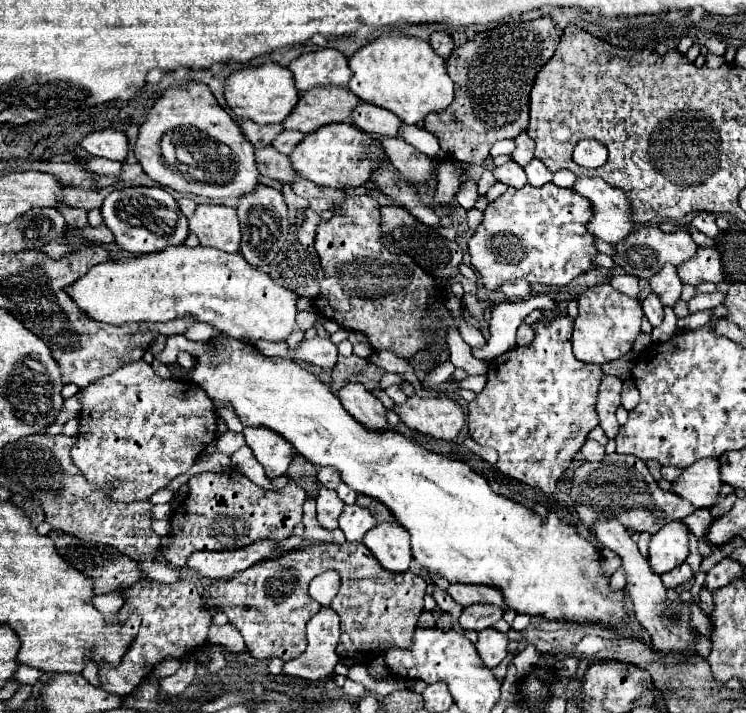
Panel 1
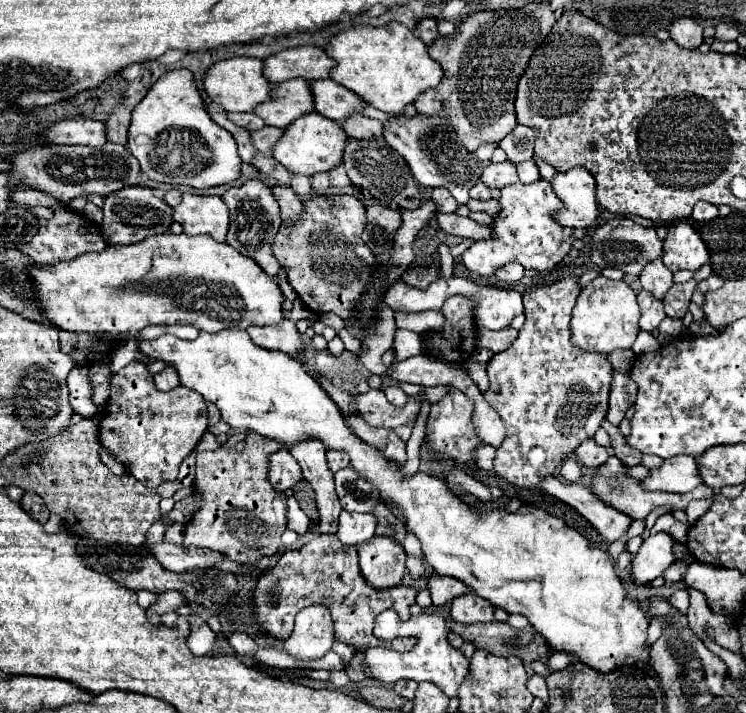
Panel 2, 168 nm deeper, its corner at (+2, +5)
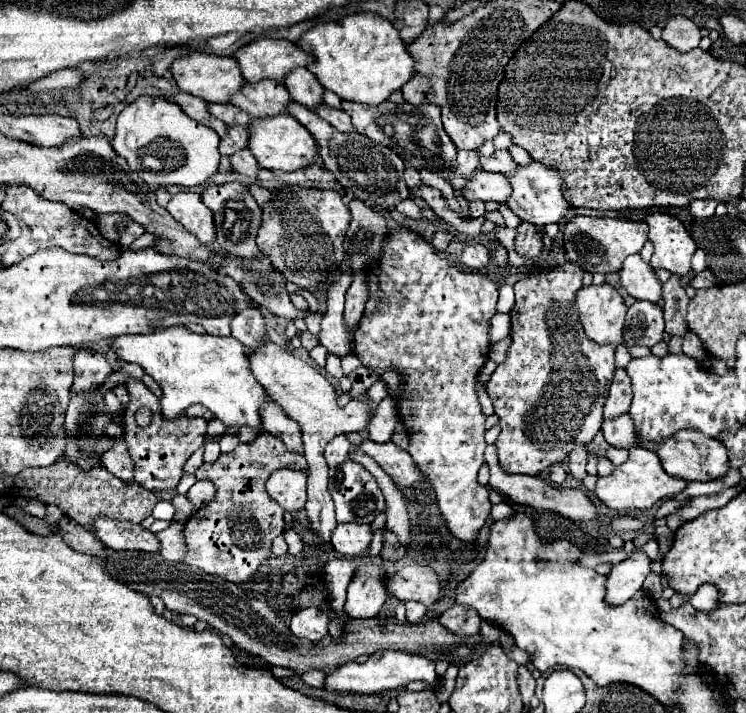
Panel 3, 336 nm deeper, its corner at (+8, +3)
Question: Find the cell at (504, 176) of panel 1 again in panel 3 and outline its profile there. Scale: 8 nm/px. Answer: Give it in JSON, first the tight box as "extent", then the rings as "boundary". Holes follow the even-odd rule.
{"extent":[465,171,509,203],"boundary":[[[477,171],[469,185],[465,187],[465,199],[481,199],[481,201],[499,201],[507,203],[509,199],[509,179],[503,173],[489,173],[489,171]]]}

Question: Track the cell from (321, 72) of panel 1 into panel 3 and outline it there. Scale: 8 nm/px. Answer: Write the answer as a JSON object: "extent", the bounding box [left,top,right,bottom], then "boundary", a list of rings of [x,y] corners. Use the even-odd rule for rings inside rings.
{"extent":[235,37,313,83],"boundary":[[[259,37],[257,41],[239,49],[235,53],[235,59],[241,65],[241,73],[247,83],[259,83],[261,79],[283,83],[291,69],[307,67],[313,63],[313,57],[299,45],[287,39],[267,37]]]}

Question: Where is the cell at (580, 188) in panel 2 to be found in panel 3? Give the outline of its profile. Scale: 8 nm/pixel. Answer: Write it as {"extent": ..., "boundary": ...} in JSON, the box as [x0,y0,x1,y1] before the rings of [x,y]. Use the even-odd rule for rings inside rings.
{"extent":[507,161,573,227],"boundary":[[[533,161],[527,167],[519,167],[517,175],[509,177],[509,183],[513,187],[513,193],[507,201],[507,205],[523,221],[527,219],[529,223],[545,227],[551,223],[565,221],[573,209],[569,205],[569,201],[565,201],[565,181],[563,181],[563,173],[559,169],[549,169],[549,167]]]}

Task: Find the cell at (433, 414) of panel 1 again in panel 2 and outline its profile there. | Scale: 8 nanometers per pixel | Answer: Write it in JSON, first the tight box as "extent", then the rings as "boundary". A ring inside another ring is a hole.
{"extent":[353,389,421,429],"boundary":[[[371,389],[367,393],[355,395],[353,403],[357,407],[357,413],[371,427],[383,427],[383,429],[395,429],[399,425],[413,423],[421,409],[419,403],[415,403],[411,397],[405,407],[393,407],[381,389]]]}

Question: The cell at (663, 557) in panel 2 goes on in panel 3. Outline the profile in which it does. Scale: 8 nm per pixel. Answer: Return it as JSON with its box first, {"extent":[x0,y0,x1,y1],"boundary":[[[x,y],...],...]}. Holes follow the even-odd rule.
{"extent":[607,551,651,605],"boundary":[[[643,551],[631,553],[625,561],[613,565],[607,575],[607,597],[609,605],[619,605],[629,601],[643,585],[645,577],[651,573],[651,559]]]}

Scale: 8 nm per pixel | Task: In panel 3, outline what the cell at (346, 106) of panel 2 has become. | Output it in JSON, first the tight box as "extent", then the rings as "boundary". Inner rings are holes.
{"extent":[285,69,325,111],"boundary":[[[293,69],[285,79],[285,87],[291,93],[293,101],[301,103],[311,111],[315,111],[317,105],[323,105],[325,87],[307,69]]]}

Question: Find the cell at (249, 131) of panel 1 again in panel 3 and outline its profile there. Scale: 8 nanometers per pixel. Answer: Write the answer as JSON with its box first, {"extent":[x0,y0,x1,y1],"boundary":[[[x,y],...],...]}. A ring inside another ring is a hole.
{"extent":[209,105,251,127],"boundary":[[[209,105],[209,111],[213,117],[221,119],[227,125],[245,125],[251,127],[251,117],[247,113],[243,113],[241,109],[237,109],[235,105]]]}

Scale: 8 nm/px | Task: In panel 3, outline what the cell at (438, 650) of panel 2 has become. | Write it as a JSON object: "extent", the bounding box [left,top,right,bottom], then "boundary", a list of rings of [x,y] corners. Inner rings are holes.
{"extent":[325,651,439,693],"boundary":[[[377,651],[373,653],[365,663],[349,661],[341,667],[337,667],[333,673],[327,673],[325,687],[331,691],[349,691],[349,693],[381,693],[389,689],[401,689],[409,681],[423,681],[429,685],[435,685],[439,679],[435,671],[435,661],[427,659],[419,653],[407,653],[407,651]]]}

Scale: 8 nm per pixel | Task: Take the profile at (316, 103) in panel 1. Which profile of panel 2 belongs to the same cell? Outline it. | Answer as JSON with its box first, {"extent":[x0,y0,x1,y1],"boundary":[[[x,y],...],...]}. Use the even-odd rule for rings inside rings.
{"extent":[255,79,313,129],"boundary":[[[287,79],[287,83],[273,85],[271,99],[259,103],[255,113],[273,127],[285,129],[297,117],[313,111],[313,95],[309,81],[305,79]]]}

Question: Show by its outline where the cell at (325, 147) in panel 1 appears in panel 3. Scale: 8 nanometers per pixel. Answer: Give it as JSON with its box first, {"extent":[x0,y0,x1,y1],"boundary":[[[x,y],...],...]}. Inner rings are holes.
{"extent":[249,115,319,171],"boundary":[[[277,115],[253,121],[249,127],[249,151],[255,155],[263,169],[271,171],[297,171],[317,161],[319,149],[313,135],[291,115]]]}

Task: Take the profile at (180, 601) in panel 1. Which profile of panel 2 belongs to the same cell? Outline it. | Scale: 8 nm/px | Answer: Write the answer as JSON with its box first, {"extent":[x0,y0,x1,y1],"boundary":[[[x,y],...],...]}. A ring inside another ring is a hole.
{"extent":[147,591,183,623],"boundary":[[[167,591],[167,593],[159,593],[157,595],[157,603],[151,605],[147,609],[147,617],[151,617],[151,623],[159,623],[161,615],[167,611],[175,611],[183,605],[183,595],[179,595],[177,591]]]}

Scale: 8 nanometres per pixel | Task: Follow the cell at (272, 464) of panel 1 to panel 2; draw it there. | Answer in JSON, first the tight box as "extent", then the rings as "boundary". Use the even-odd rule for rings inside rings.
{"extent":[269,449,303,493],"boundary":[[[281,449],[275,455],[271,455],[269,481],[273,483],[275,491],[285,493],[287,489],[293,489],[301,479],[303,479],[301,467],[299,463],[295,463],[295,459],[287,449]]]}

